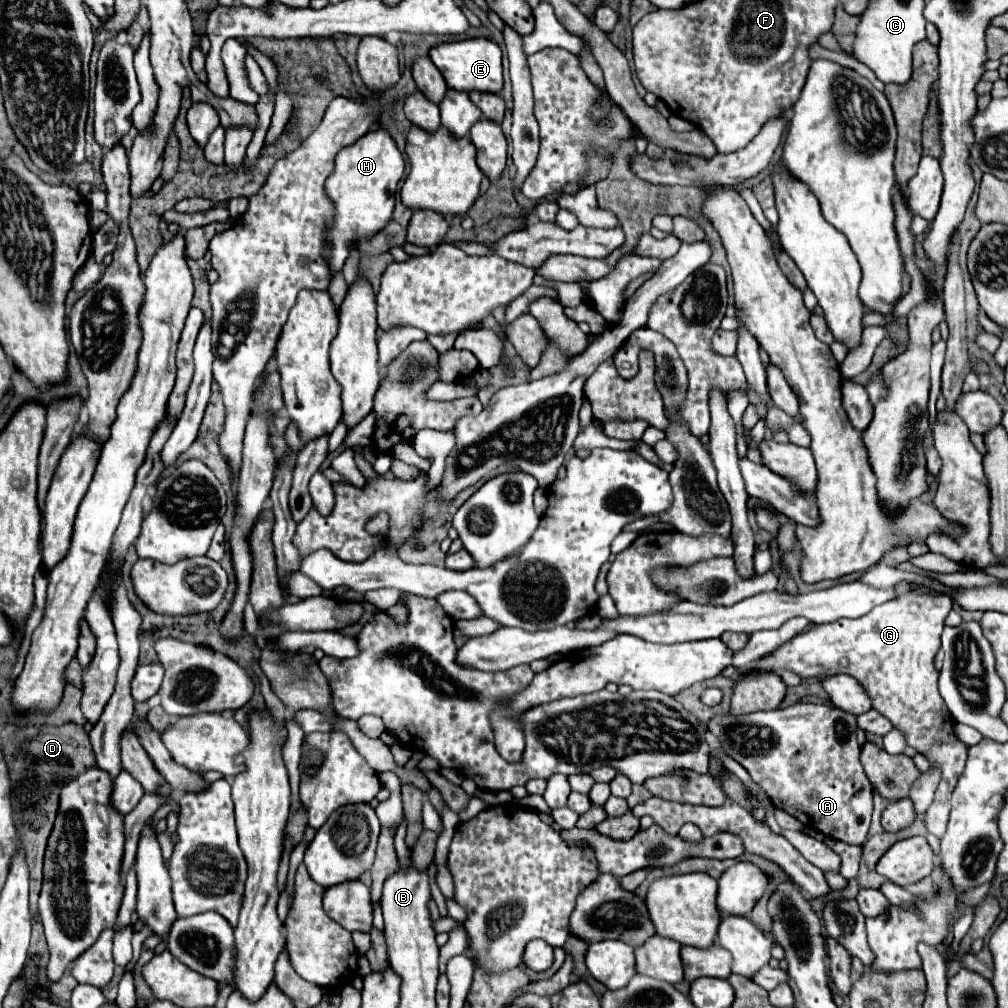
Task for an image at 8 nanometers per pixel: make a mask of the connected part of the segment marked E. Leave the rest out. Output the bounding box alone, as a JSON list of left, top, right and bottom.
[429,39,503,93]

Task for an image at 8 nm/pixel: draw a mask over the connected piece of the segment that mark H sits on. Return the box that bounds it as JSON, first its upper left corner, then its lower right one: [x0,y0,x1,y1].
[325,125,405,273]

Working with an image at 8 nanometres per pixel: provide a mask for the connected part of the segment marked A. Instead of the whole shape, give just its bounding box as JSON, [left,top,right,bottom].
[711,703,873,845]

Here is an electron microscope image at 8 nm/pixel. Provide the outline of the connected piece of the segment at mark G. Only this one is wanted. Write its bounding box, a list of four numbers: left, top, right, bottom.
[737,581,967,837]

